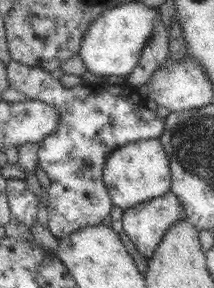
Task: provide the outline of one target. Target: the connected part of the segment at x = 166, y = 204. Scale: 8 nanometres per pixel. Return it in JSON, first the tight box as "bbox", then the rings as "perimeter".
{"bbox":[119,190,184,260],"perimeter":[[[170,190],[159,197],[132,205],[121,214],[119,227],[132,241],[134,248],[148,260],[162,234],[178,220],[184,219],[182,203]]]}

